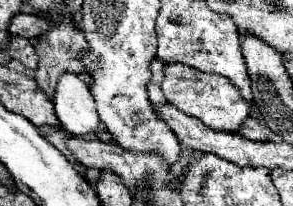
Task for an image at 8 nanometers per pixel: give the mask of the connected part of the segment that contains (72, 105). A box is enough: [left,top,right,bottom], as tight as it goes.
[52,73,102,137]

